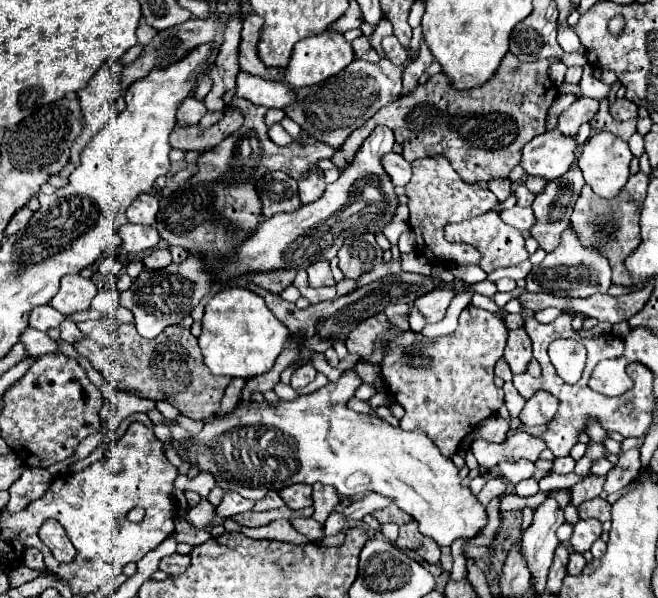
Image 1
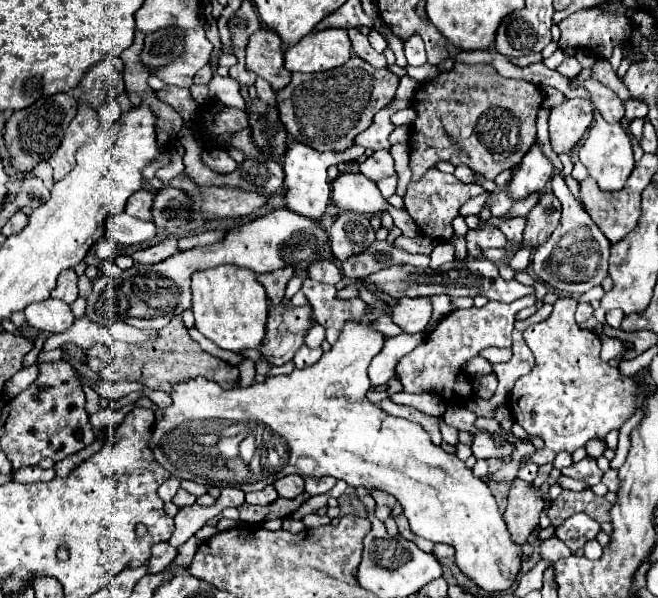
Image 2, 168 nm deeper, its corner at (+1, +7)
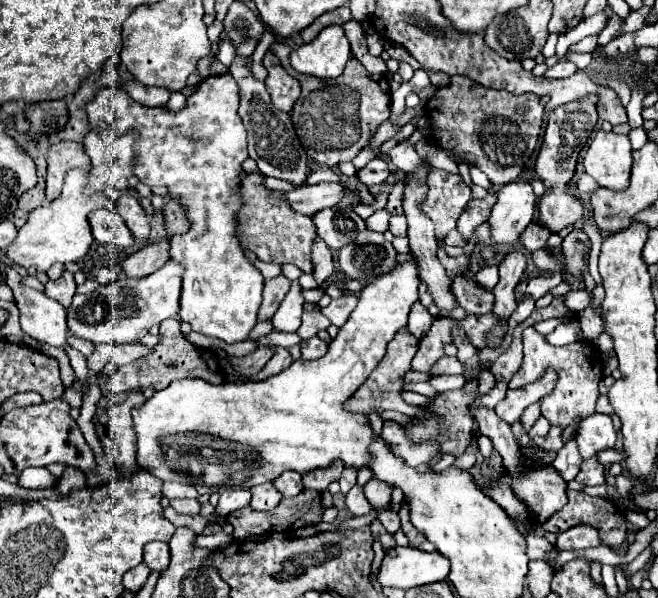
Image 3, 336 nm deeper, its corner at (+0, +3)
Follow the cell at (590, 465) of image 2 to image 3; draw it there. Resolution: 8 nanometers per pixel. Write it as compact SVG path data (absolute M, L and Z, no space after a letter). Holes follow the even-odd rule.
M592 457L592 459L582 461L580 471L576 475L576 481L584 483L584 485L602 485L606 481L604 475L606 475L604 467L600 465L600 461L596 457Z

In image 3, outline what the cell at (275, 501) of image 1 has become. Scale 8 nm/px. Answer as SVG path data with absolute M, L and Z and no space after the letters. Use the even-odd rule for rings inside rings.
M264 483L264 485L252 487L250 493L252 493L250 507L256 509L256 511L272 511L278 505L278 501L282 499L272 483Z

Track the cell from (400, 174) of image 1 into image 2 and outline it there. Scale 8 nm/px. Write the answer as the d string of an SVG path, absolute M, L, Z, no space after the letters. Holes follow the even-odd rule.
M379 149L371 157L367 157L361 165L359 171L365 173L371 181L381 181L385 177L391 177L395 173L393 169L393 157L389 149Z

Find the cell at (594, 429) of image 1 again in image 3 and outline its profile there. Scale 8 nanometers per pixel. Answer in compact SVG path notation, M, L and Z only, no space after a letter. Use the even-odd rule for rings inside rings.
M606 449L606 451L600 451L600 453L598 453L598 461L608 467L608 465L612 465L612 463L620 463L620 461L622 461L622 455L620 455L616 449Z

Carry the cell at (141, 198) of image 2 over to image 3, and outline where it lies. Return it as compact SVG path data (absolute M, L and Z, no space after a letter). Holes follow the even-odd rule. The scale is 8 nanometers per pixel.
M130 193L120 195L114 201L114 211L126 221L126 225L130 227L130 233L136 239L146 239L148 237L150 223L148 223L148 217L146 217L144 209L140 207L140 203L134 195L130 195Z

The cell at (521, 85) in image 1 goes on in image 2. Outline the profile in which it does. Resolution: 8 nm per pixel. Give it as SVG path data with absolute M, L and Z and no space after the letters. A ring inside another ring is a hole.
M457 63L451 71L443 71L435 79L421 83L411 105L417 113L409 155L413 181L441 161L455 167L467 165L493 181L501 171L515 169L535 143L535 119L543 105L543 93L539 85L525 79L501 77L489 63Z

